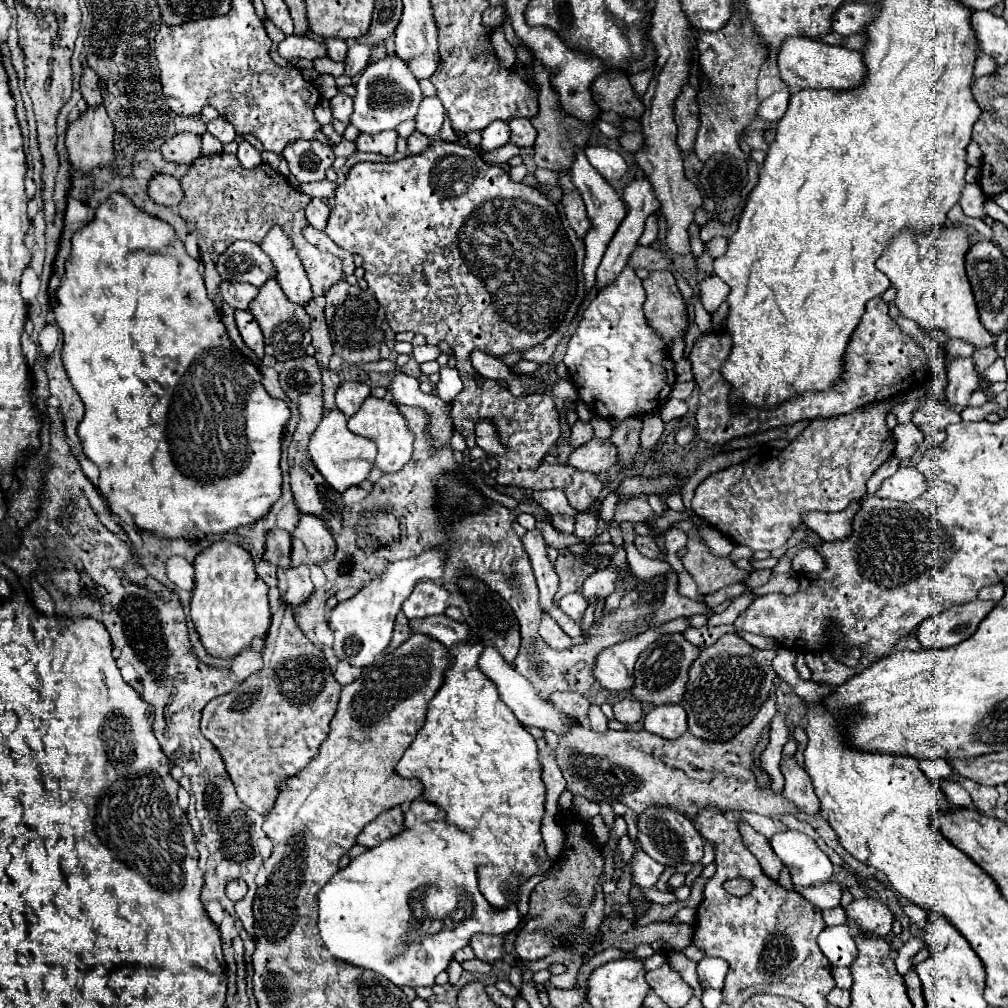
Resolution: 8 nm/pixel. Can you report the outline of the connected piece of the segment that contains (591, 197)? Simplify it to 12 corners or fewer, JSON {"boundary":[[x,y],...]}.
{"boundary":[[584,150],[572,164],[592,230],[586,234],[584,286],[626,216],[616,190],[588,164]]}

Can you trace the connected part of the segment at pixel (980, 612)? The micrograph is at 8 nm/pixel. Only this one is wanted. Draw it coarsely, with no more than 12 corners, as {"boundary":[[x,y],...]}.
{"boundary":[[992,600],[932,614],[918,626],[922,648],[950,648],[970,638]]}

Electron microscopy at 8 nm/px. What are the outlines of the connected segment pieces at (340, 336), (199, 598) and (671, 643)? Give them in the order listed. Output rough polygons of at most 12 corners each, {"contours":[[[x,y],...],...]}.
{"contours":[[[340,280],[326,292],[334,344],[368,348],[384,340],[376,298]],[[250,552],[194,560],[190,616],[204,648],[240,654],[270,628]],[[664,634],[636,662],[634,696],[682,704],[698,648]]]}

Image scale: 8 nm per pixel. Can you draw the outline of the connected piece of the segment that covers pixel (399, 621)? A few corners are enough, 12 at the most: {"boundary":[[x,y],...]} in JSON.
{"boundary":[[400,612],[396,618],[392,642],[398,648],[412,636],[408,618]]}

